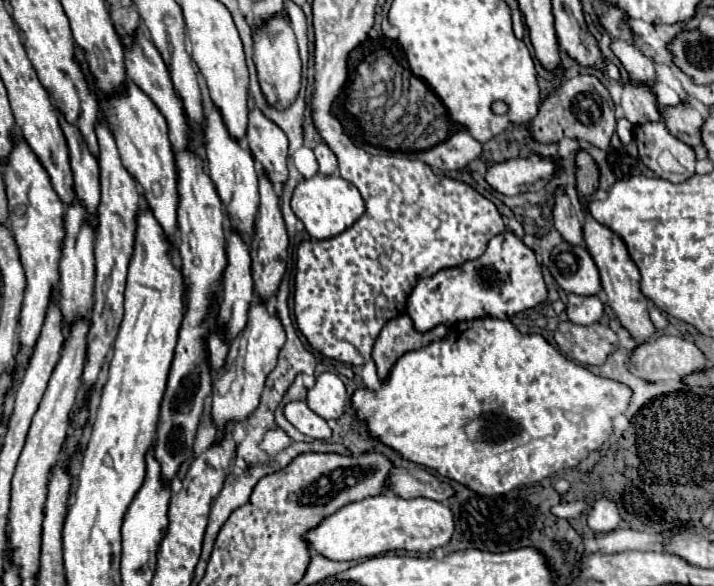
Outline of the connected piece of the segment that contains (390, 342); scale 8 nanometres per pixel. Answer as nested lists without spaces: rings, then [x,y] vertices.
[[[400,315],[390,319],[376,345],[374,345],[374,363],[378,367],[378,377],[380,381],[384,381],[384,377],[388,377],[388,369],[392,369],[392,365],[396,363],[396,357],[402,357],[404,353],[412,351],[412,349],[422,349],[424,345],[430,345],[432,341],[444,339],[444,335],[448,333],[446,325],[438,325],[432,331],[420,333],[414,329],[412,319],[408,315]]]

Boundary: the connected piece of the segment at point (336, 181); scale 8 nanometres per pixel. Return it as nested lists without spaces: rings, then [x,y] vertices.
[[[318,173],[312,179],[304,179],[298,183],[292,197],[292,209],[314,239],[330,239],[352,227],[354,221],[364,215],[366,205],[360,191],[350,181],[342,179],[340,175],[324,177]]]

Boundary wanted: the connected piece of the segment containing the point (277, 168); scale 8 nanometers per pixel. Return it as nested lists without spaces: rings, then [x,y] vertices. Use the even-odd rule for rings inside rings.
[[[258,109],[250,111],[250,123],[246,131],[246,145],[272,183],[284,185],[288,179],[288,139],[284,131],[266,119]]]

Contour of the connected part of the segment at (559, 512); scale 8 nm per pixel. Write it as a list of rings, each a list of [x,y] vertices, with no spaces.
[[[572,501],[572,503],[560,503],[560,505],[556,505],[552,509],[552,513],[556,517],[564,517],[564,519],[578,519],[584,509],[586,509],[584,501]]]

